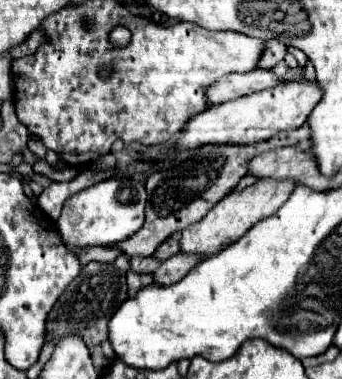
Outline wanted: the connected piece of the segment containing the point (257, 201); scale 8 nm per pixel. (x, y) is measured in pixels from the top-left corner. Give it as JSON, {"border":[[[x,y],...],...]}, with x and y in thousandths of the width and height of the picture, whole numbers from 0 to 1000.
{"border":[[[766,475],[749,480],[702,507],[673,507],[655,517],[585,586],[556,591],[532,607],[526,628],[526,665],[567,670],[585,681],[614,681],[637,665],[649,665],[661,649],[690,639],[731,607],[749,586],[789,575],[789,565],[807,565],[813,549],[842,528],[848,507],[860,501],[860,480],[801,480],[801,475]]]}

